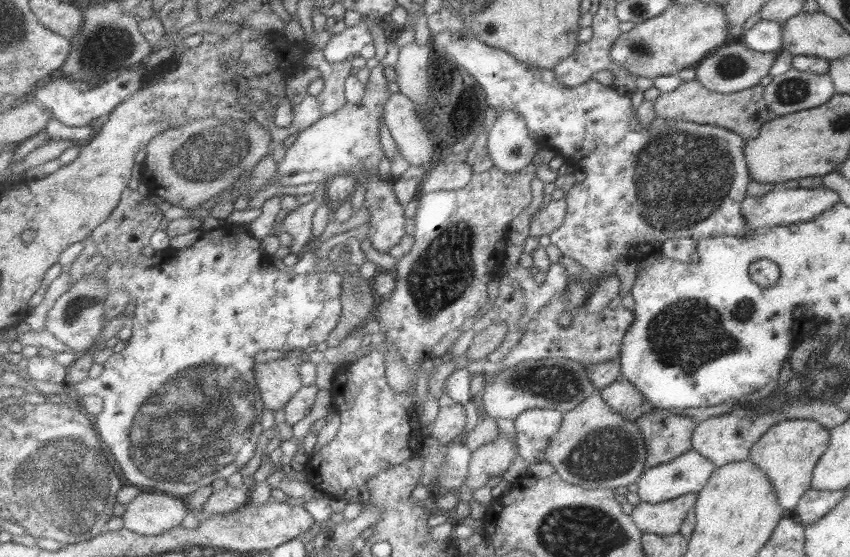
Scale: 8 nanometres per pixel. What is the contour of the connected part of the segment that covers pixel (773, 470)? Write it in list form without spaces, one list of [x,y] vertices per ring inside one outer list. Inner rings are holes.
[[[787,419],[771,425],[750,448],[748,458],[771,481],[777,502],[793,513],[800,498],[811,486],[812,470],[819,456],[828,447],[828,429],[814,420]]]

